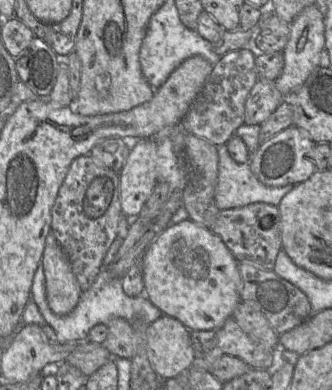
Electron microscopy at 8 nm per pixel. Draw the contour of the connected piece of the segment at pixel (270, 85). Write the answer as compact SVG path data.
M258 78L245 102L245 125L261 125L284 101L275 82Z

